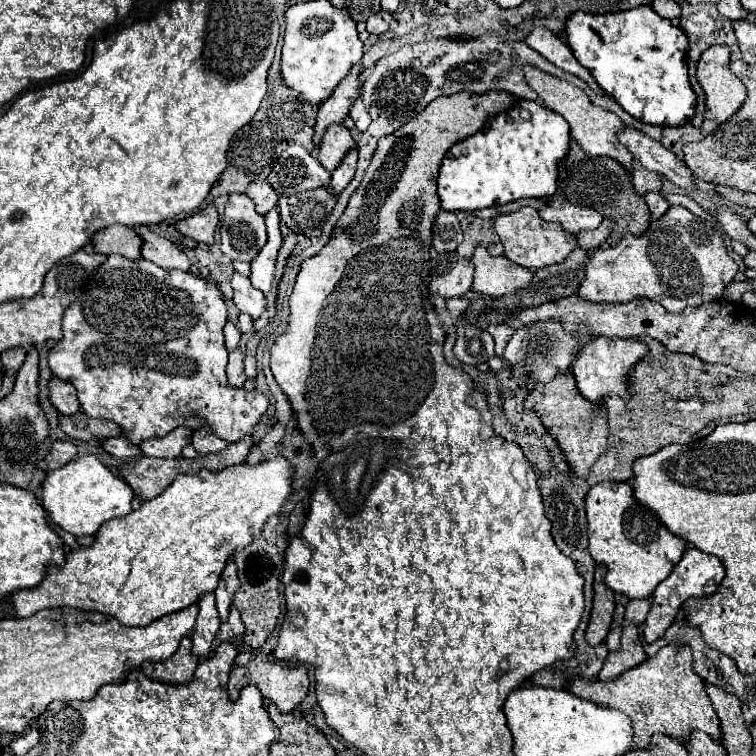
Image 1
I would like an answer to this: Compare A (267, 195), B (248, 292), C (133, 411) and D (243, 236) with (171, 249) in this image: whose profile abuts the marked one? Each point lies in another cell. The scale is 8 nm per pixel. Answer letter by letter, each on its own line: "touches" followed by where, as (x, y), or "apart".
A: apart
B: apart
C: touches (163, 267)
D: apart

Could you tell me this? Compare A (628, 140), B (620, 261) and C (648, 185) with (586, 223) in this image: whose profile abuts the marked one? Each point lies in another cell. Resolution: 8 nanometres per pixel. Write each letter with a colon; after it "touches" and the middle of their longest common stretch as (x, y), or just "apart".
A: apart
B: apart
C: apart

